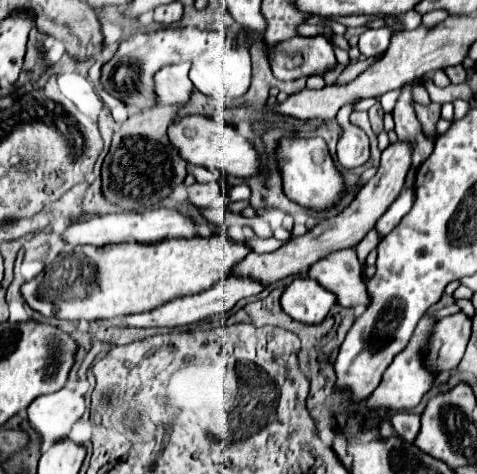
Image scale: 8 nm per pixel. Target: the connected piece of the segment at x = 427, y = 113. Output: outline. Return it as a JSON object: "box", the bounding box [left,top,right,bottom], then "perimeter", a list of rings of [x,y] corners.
{"box":[413,102,441,136],"perimeter":[[[415,102],[413,106],[415,106],[415,112],[417,112],[417,118],[421,120],[421,124],[425,124],[425,126],[423,126],[425,134],[427,134],[427,136],[435,136],[435,122],[437,122],[439,116],[441,116],[441,104],[431,102],[431,104],[423,106],[423,104],[417,104],[417,102]]]}

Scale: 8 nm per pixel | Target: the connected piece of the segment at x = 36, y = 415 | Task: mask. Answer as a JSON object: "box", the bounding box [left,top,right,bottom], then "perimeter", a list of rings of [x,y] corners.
{"box":[27,388,85,448],"perimeter":[[[61,388],[59,392],[53,392],[53,394],[45,394],[45,396],[35,398],[35,400],[29,404],[27,412],[29,412],[29,422],[31,422],[31,426],[35,426],[35,430],[47,440],[45,446],[43,446],[43,448],[47,448],[49,444],[53,444],[53,442],[69,436],[71,426],[73,426],[73,424],[83,416],[83,412],[85,412],[85,400],[83,400],[83,396],[81,396],[77,390]]]}

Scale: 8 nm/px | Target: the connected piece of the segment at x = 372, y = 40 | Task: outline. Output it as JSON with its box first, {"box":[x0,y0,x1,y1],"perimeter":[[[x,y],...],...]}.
{"box":[359,16,403,58],"perimeter":[[[391,16],[385,18],[385,26],[383,28],[379,28],[379,30],[365,30],[361,34],[361,38],[359,38],[361,54],[367,56],[367,58],[383,54],[385,48],[389,46],[393,30],[403,30],[403,26],[397,22],[397,18],[391,18]]]}

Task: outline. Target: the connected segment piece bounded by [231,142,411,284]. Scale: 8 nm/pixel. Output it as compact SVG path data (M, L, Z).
M395 142L391 144L383 154L381 154L381 164L377 168L377 174L361 188L359 196L337 216L327 218L323 222L319 222L313 230L309 230L305 236L295 236L289 244L285 244L283 248L271 252L271 254L255 254L251 252L245 260L241 260L231 274L233 276L253 276L265 284L271 284L275 280L281 280L285 276L291 274L299 274L303 270L309 270L311 264L315 264L317 260L329 256L331 252L343 250L343 248L353 248L357 246L363 236L377 224L379 216L385 214L385 210L393 204L393 200L399 196L405 176L411 168L411 146L405 142Z

